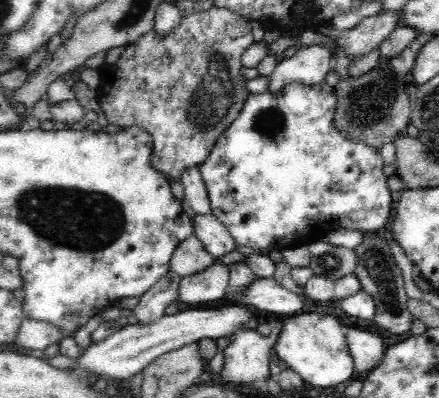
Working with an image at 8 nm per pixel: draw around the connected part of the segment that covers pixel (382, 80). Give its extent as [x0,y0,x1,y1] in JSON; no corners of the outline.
[332,65,412,153]

